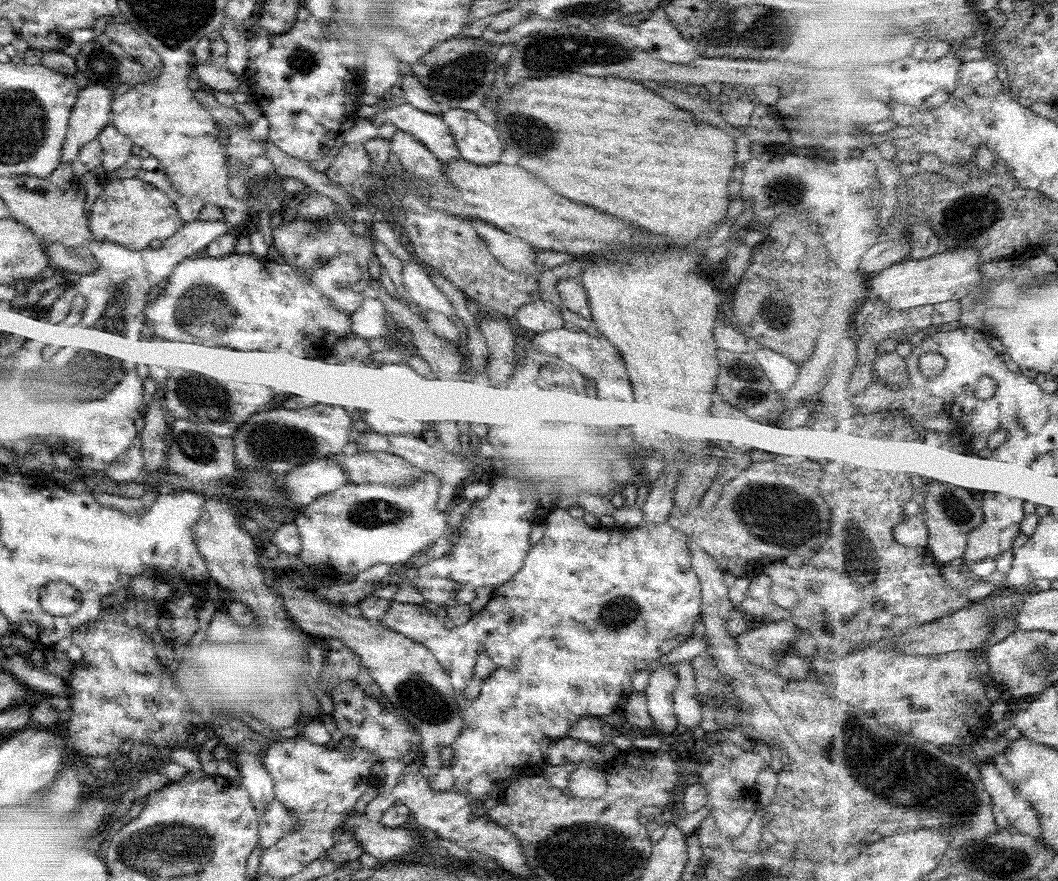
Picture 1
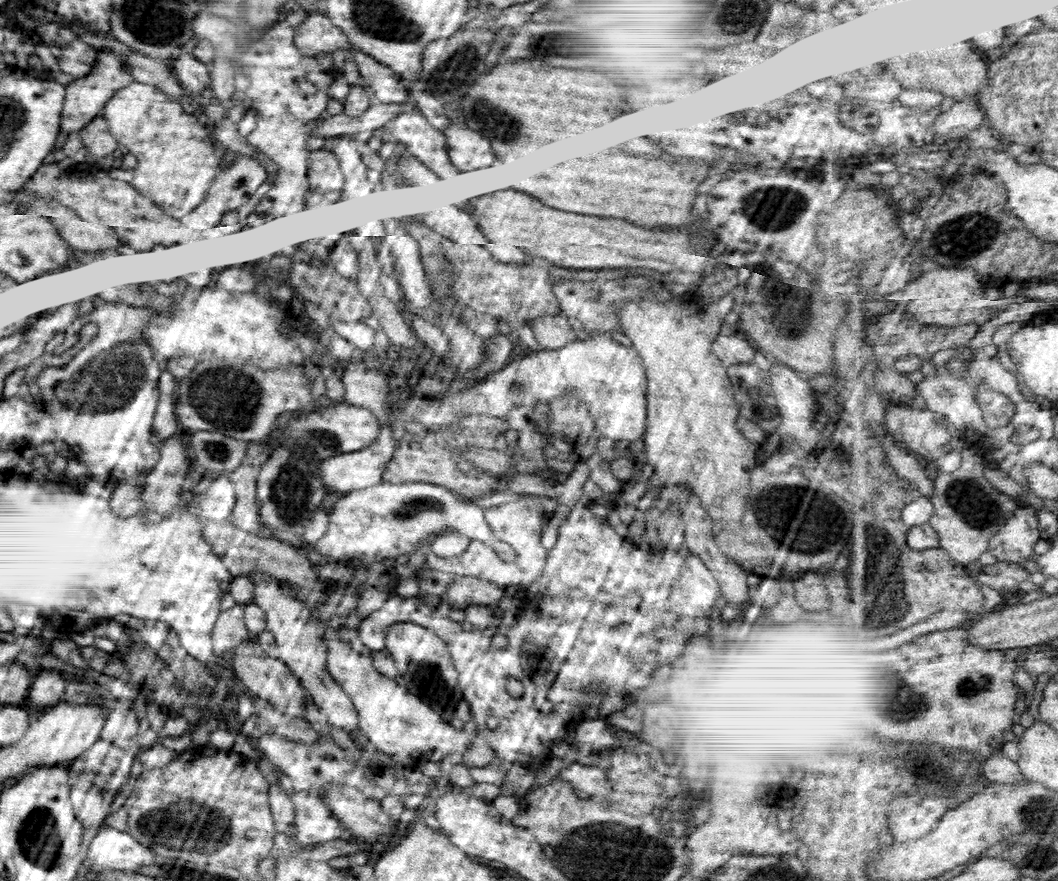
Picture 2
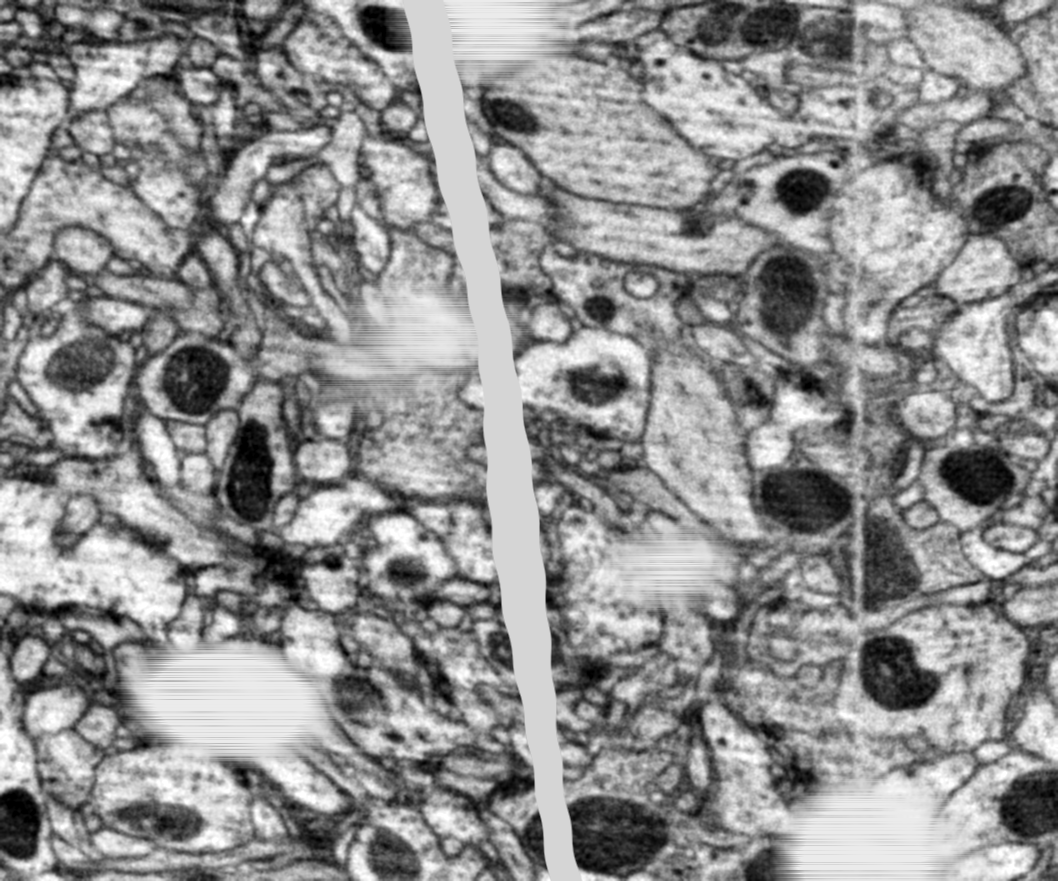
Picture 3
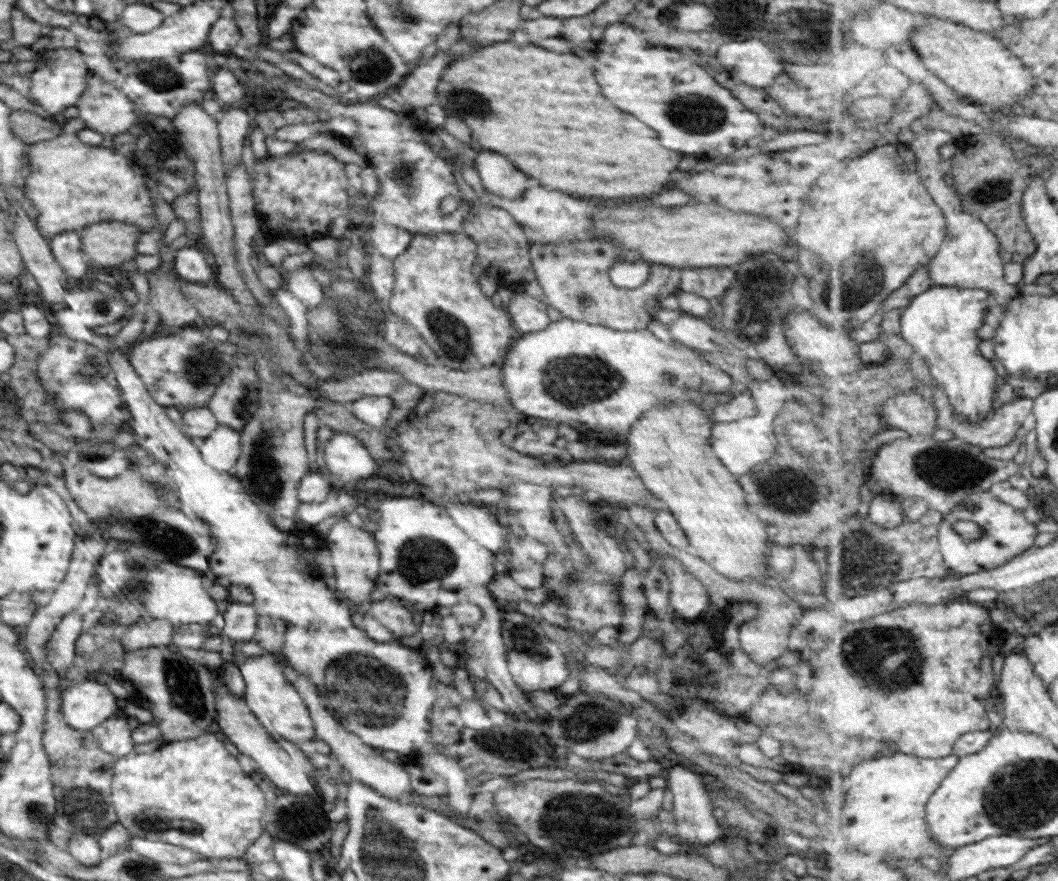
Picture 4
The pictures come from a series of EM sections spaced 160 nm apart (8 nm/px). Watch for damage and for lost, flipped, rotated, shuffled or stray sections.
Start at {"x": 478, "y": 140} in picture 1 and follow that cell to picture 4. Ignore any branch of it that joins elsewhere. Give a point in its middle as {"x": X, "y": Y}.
{"x": 499, "y": 177}

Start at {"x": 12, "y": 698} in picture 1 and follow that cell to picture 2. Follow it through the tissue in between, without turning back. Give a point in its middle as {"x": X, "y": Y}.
{"x": 9, "y": 683}

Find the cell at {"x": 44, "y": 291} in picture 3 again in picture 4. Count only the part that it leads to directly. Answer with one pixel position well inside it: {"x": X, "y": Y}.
{"x": 66, "y": 247}

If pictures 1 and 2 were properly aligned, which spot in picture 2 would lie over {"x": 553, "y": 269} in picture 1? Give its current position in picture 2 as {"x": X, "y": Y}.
{"x": 566, "y": 285}

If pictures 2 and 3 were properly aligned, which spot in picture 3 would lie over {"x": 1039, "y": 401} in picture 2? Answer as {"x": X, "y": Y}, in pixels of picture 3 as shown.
{"x": 1043, "y": 384}

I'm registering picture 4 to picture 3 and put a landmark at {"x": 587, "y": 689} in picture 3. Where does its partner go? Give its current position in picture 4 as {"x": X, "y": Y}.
{"x": 565, "y": 684}

